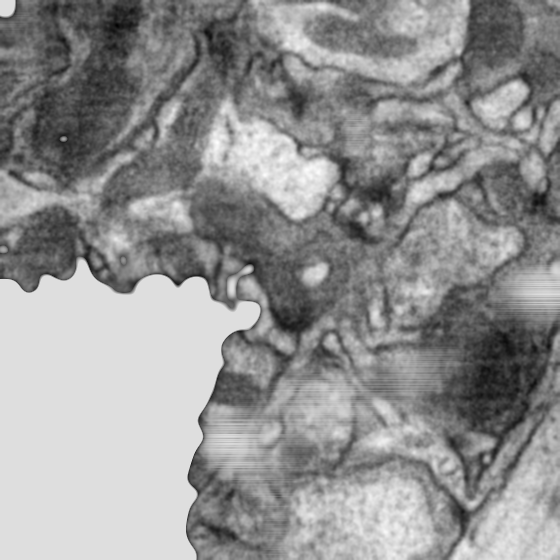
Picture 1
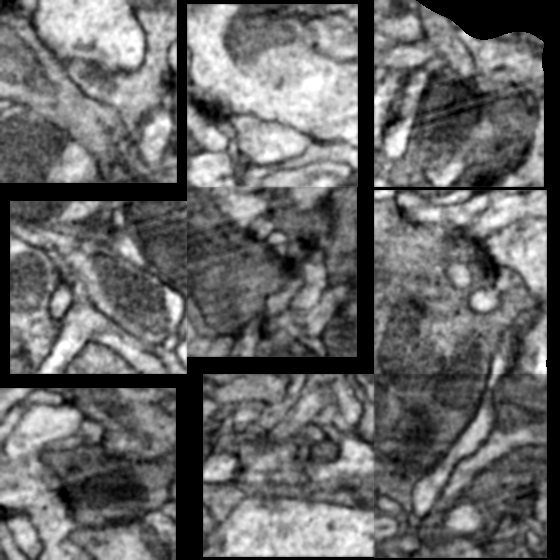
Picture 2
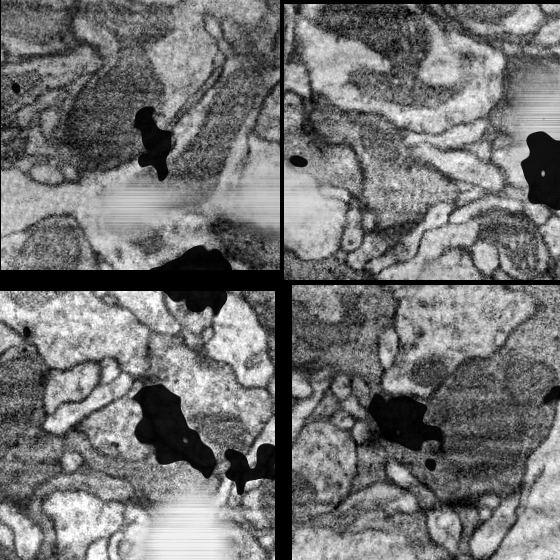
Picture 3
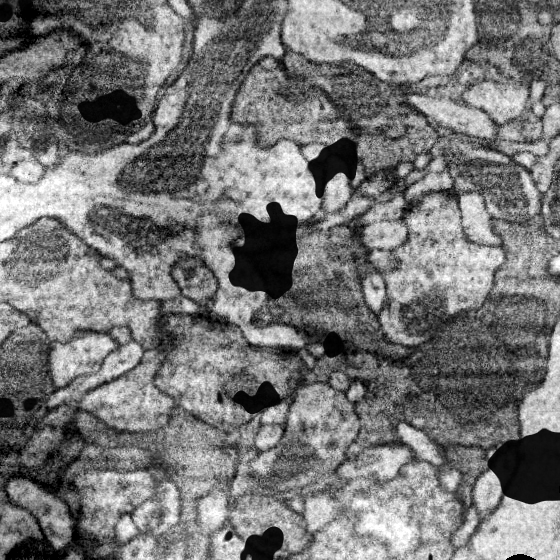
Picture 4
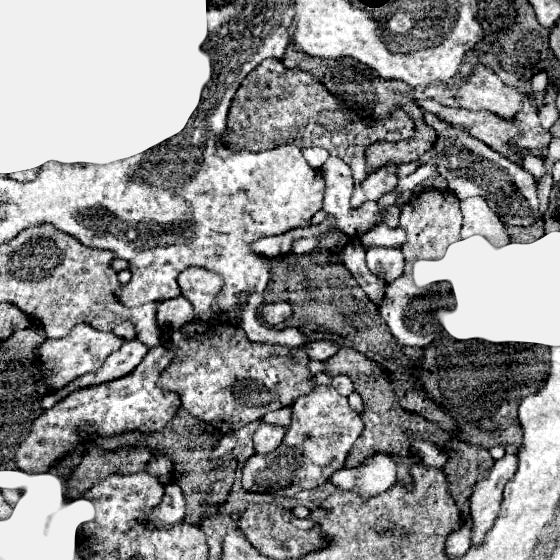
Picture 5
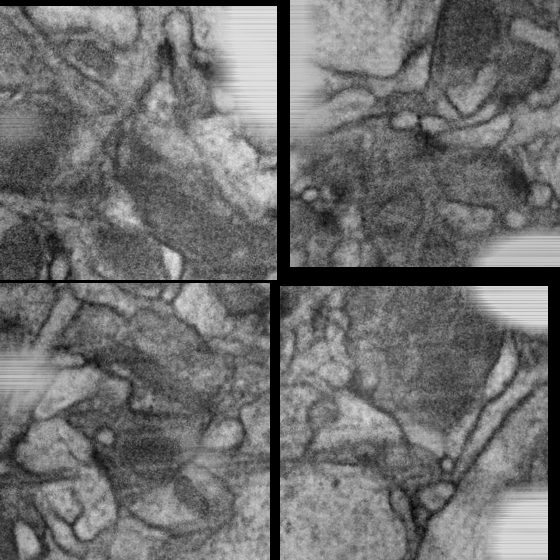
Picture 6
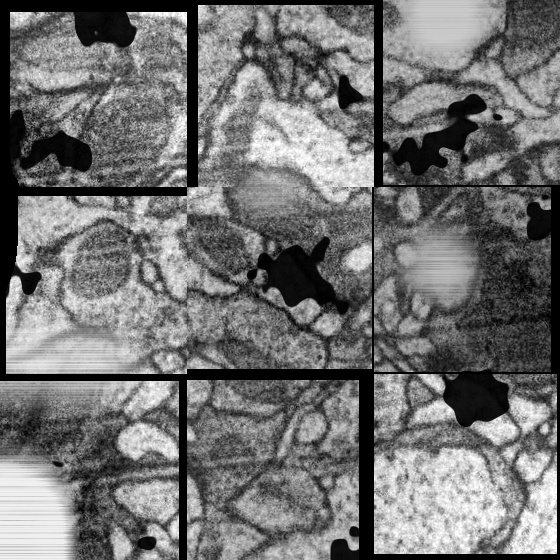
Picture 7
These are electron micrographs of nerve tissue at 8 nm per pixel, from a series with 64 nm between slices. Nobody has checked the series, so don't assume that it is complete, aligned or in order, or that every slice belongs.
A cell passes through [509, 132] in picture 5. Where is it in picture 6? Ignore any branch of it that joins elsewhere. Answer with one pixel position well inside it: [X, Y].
[351, 105]

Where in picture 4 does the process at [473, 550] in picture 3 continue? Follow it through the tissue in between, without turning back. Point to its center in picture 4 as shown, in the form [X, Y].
[488, 493]

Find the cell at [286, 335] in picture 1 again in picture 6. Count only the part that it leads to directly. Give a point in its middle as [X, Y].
[223, 346]

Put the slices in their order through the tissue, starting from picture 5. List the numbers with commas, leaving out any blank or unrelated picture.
5, 4, 3, 1, 7, 6, 2

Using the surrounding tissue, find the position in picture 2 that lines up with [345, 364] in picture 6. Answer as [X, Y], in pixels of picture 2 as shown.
[352, 407]

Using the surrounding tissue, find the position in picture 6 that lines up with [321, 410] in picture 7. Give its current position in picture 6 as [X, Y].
[239, 419]

